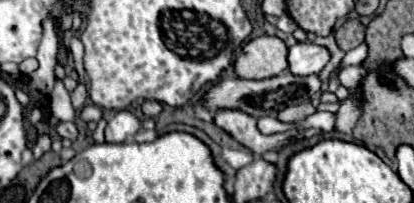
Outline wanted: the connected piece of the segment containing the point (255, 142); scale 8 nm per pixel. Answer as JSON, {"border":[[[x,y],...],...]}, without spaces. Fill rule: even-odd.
{"border":[[[215,110],[213,112],[213,122],[227,130],[237,142],[241,142],[243,146],[247,146],[249,150],[253,150],[257,156],[263,156],[267,152],[273,152],[277,148],[281,148],[283,144],[287,144],[287,140],[291,136],[295,138],[309,138],[313,136],[315,130],[291,130],[291,132],[281,132],[281,134],[273,134],[273,136],[263,136],[257,128],[257,122],[251,114],[243,112],[243,110]]]}

